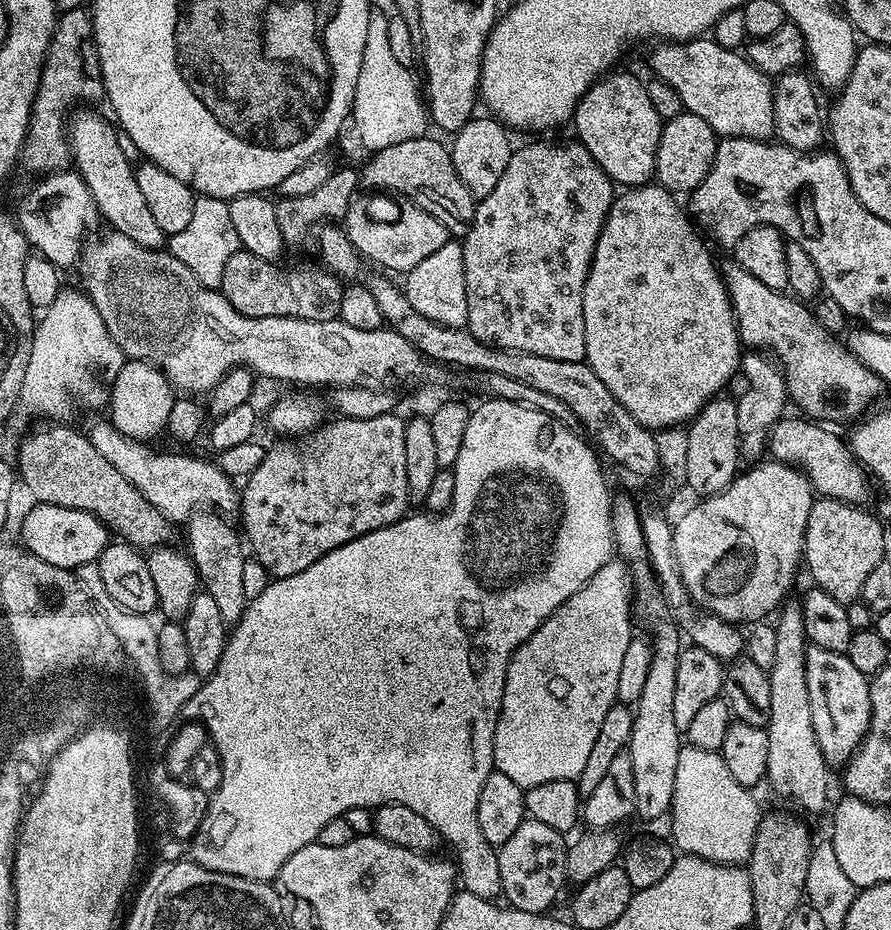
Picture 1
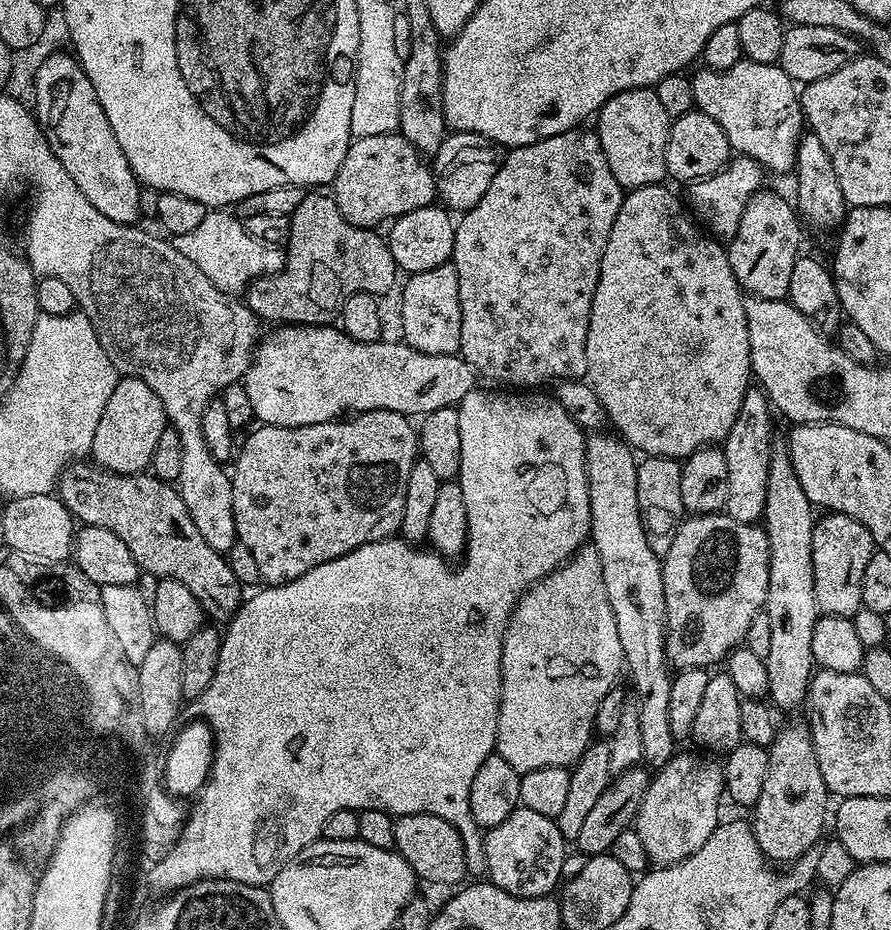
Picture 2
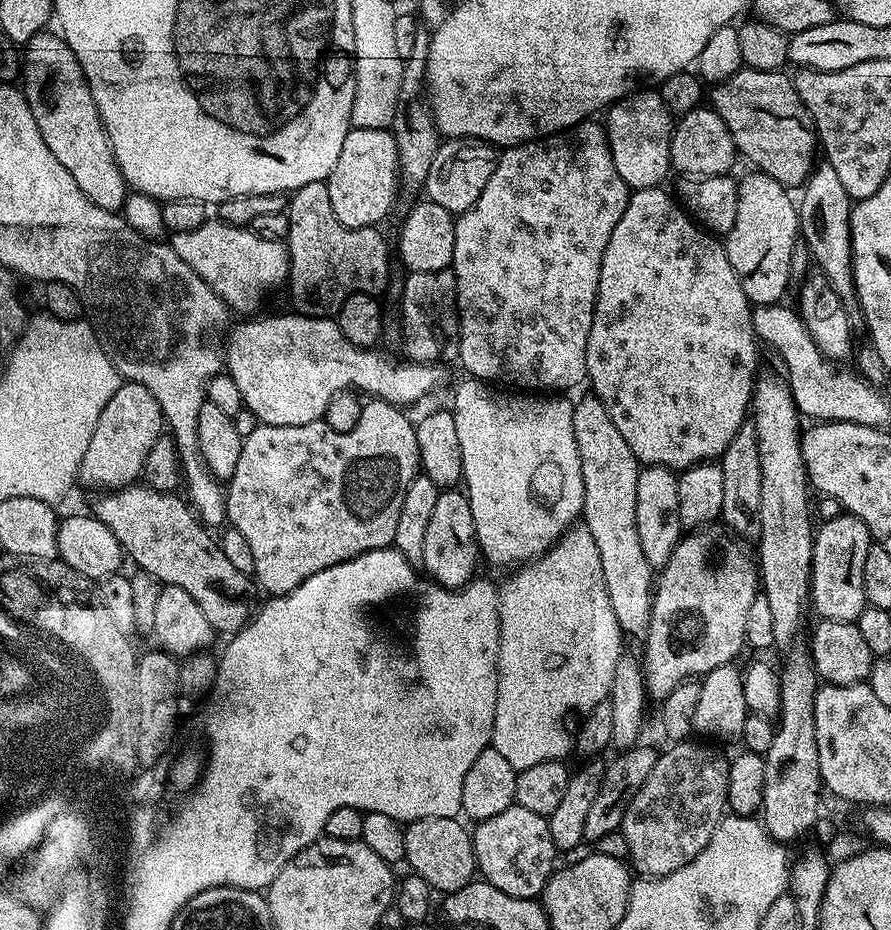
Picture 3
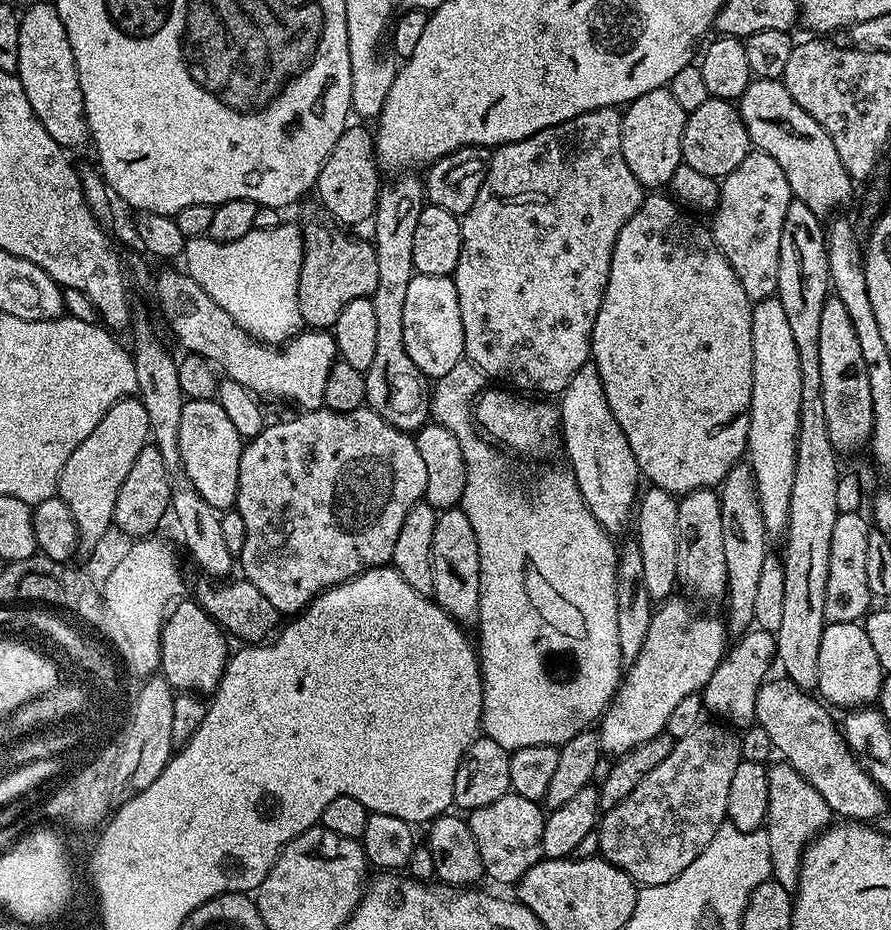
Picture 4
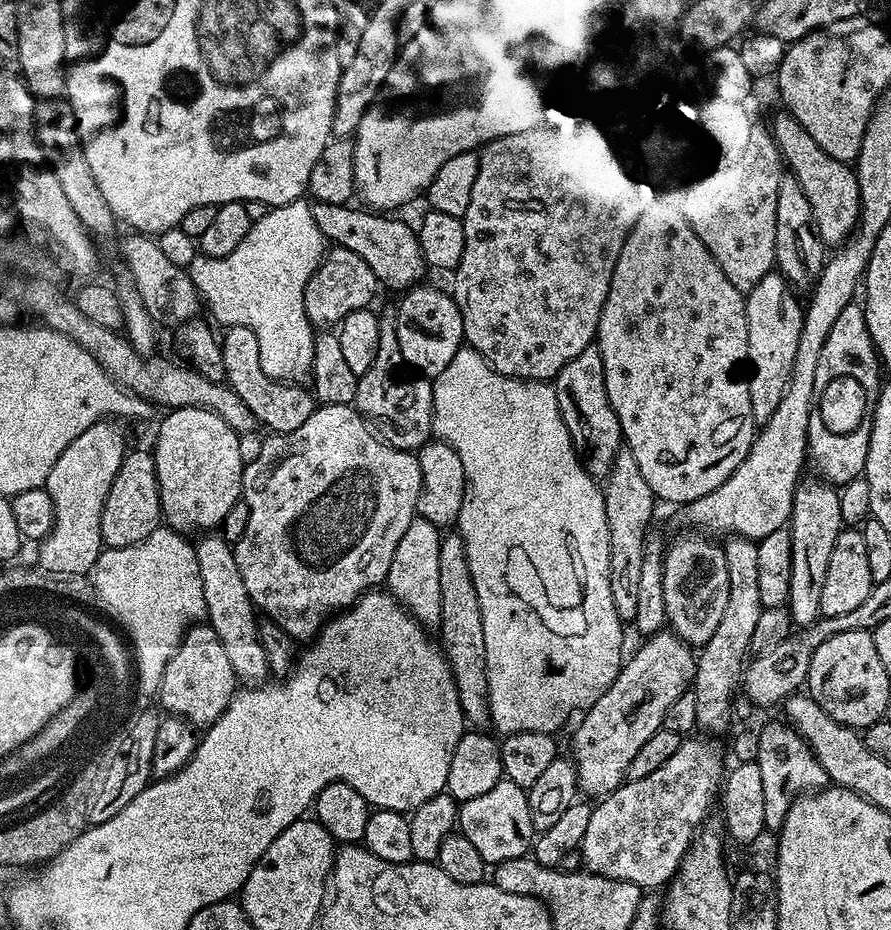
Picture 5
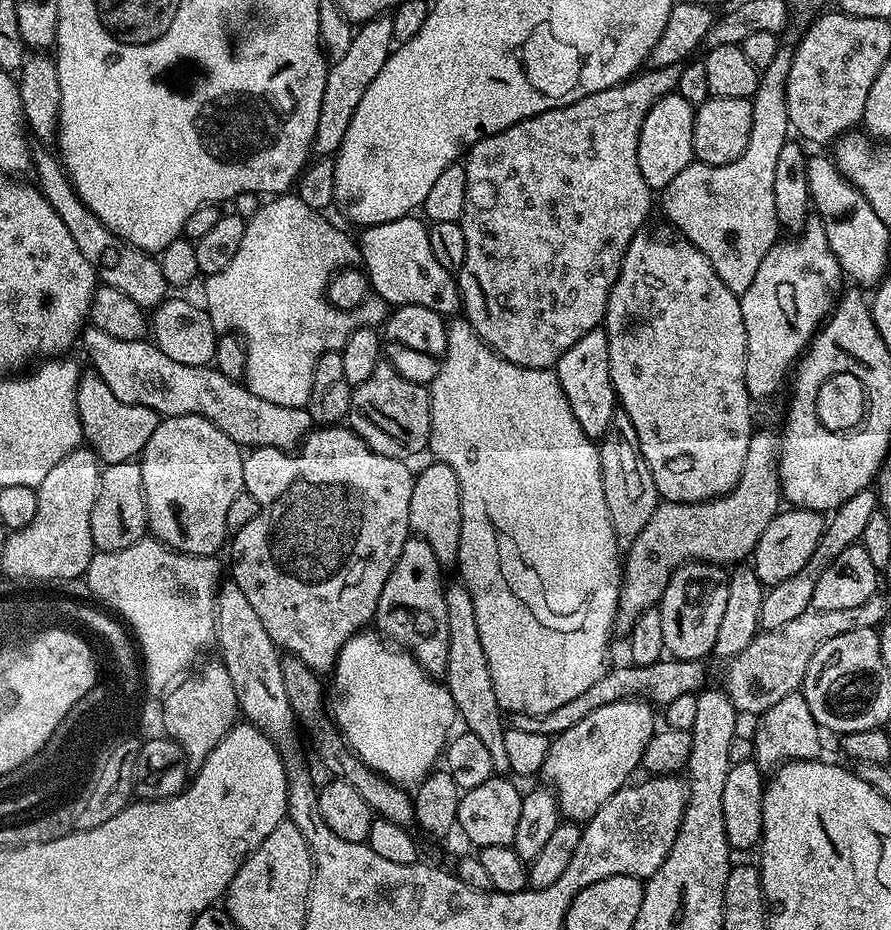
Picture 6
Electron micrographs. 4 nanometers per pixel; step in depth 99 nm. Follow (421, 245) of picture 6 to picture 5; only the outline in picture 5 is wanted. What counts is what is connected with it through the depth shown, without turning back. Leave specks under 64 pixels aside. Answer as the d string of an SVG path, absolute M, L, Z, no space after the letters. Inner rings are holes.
M315 200L311 203L311 213L325 239L335 247L348 249L360 256L385 287L404 292L419 285L426 273L426 265L413 225L366 208L352 207L350 204Z

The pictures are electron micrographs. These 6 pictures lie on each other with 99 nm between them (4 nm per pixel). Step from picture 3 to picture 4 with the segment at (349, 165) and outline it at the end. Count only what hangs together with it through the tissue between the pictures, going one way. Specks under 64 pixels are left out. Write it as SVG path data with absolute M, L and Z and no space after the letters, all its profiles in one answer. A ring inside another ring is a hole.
M349 126L340 135L338 142L334 142L334 150L330 150L330 154L318 174L314 185L314 192L315 195L320 195L321 206L333 216L331 219L337 225L348 226L344 224L360 224L363 220L371 221L375 217L376 200L380 196L380 189L382 187L380 175L382 175L382 172L376 162L376 141L373 133L369 129L367 132L364 128Z

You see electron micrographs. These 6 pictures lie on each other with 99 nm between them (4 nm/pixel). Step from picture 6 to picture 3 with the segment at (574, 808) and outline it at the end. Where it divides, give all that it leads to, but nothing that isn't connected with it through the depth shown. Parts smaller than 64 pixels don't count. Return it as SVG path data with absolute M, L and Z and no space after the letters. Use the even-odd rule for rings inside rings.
M688 534L676 543L668 565L659 573L654 588L652 613L646 622L648 641L642 651L642 663L647 695L651 699L653 696L656 702L663 701L684 680L703 678L716 667L735 661L740 647L746 644L750 606L758 597L757 579L752 578L744 552L731 535L700 535L704 534Z

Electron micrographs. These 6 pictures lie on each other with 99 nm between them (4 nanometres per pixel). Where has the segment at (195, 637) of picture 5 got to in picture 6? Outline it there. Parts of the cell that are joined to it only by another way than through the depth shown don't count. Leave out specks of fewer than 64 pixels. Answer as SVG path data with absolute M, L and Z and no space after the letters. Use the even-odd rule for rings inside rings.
M219 658L206 660L195 671L185 675L179 683L168 689L163 697L164 709L160 712L160 720L164 723L163 735L178 742L186 758L196 766L203 764L204 759L214 750L214 746L218 746L218 742L226 738L228 731L236 727L241 715L238 694L234 694L234 682L230 682L230 674L224 661Z

